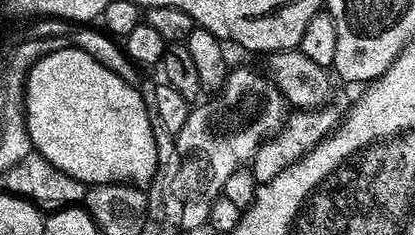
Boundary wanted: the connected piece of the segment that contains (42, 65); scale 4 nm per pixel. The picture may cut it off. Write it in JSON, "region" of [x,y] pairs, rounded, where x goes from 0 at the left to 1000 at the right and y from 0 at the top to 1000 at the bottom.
{"region":[[[166,187],[149,217],[125,221],[120,234],[106,238],[60,311],[58,362],[58,481],[65,579],[80,634],[106,681],[116,681],[116,698],[125,698],[145,732],[154,732],[164,749],[173,749],[183,766],[207,779],[210,796],[248,791],[251,783],[270,783],[272,774],[301,774],[306,783],[352,783],[361,753],[381,723],[381,604],[371,591],[373,523],[366,515],[366,468],[342,421],[342,400],[330,383],[333,366],[320,349],[304,349],[280,319],[263,289],[251,289],[248,272],[234,268],[222,238],[190,209],[178,187]]]}

